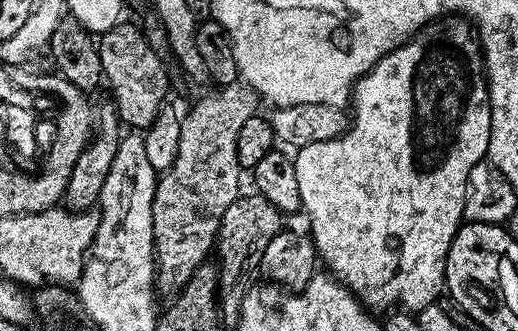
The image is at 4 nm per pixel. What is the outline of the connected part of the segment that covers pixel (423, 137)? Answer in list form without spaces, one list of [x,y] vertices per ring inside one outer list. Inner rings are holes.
[[[446,17],[441,21],[427,23],[418,34],[407,43],[401,43],[389,53],[369,73],[354,84],[352,92],[352,126],[340,137],[332,141],[320,141],[301,148],[293,156],[296,181],[300,185],[300,201],[304,215],[310,218],[309,234],[314,241],[314,249],[319,260],[327,263],[329,274],[348,288],[371,312],[389,312],[391,309],[405,309],[411,313],[439,302],[438,294],[443,294],[446,285],[446,258],[448,249],[456,237],[464,220],[466,182],[476,164],[487,158],[486,150],[492,129],[490,112],[490,90],[486,84],[486,73],[482,62],[482,44],[467,20],[461,17]]]

